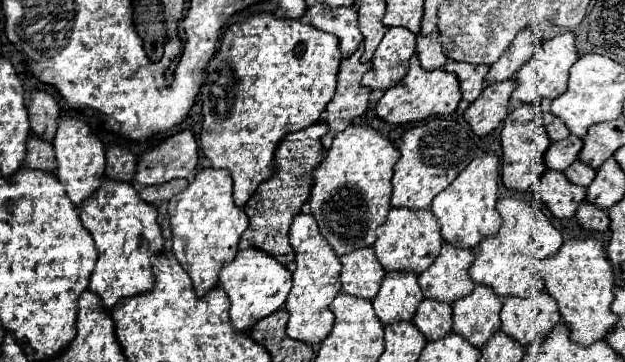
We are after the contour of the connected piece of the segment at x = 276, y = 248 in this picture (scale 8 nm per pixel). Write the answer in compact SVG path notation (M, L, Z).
M317 121L313 127L305 127L303 131L295 131L285 135L285 139L279 143L275 151L273 161L273 175L263 181L257 191L251 195L251 199L245 203L243 211L249 217L249 227L241 235L239 249L245 247L257 247L273 255L279 263L289 265L293 261L293 247L289 245L289 225L293 217L301 211L301 205L309 199L309 191L313 185L311 171L321 163L323 159L323 145L321 137L327 133L327 123Z

